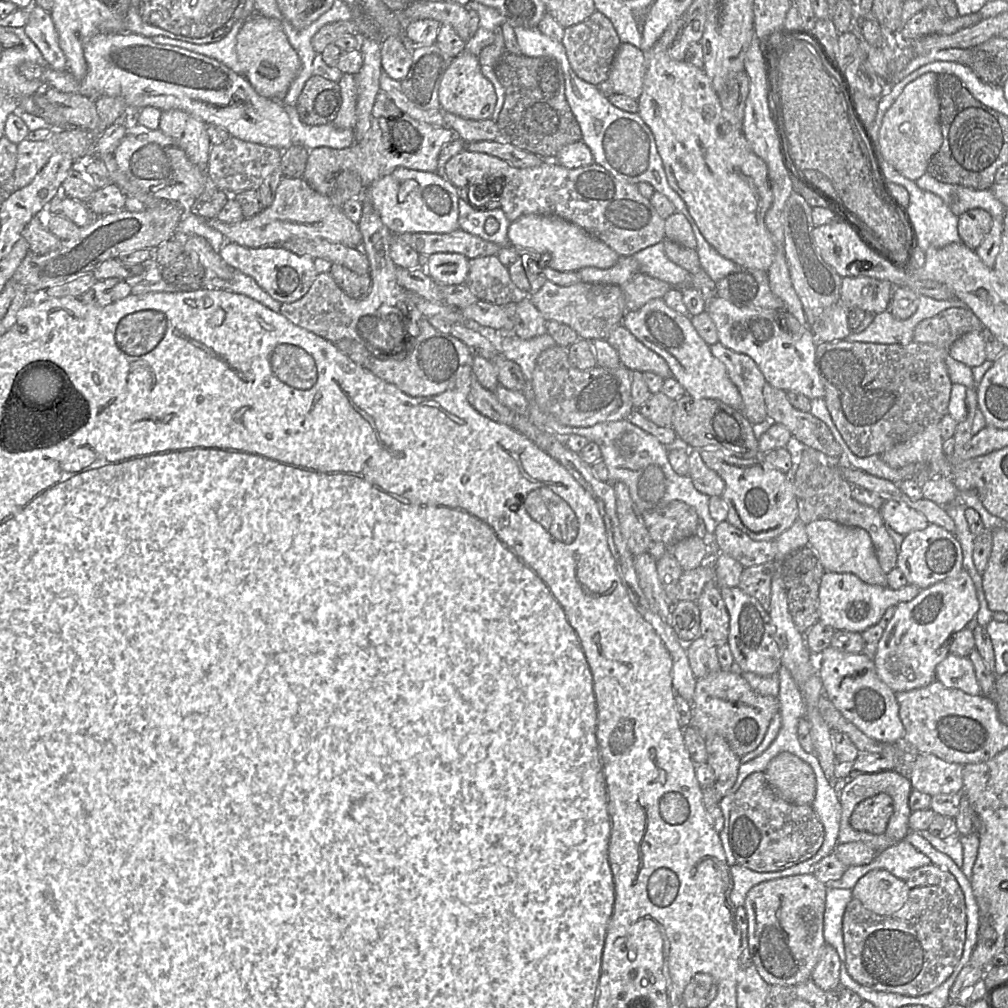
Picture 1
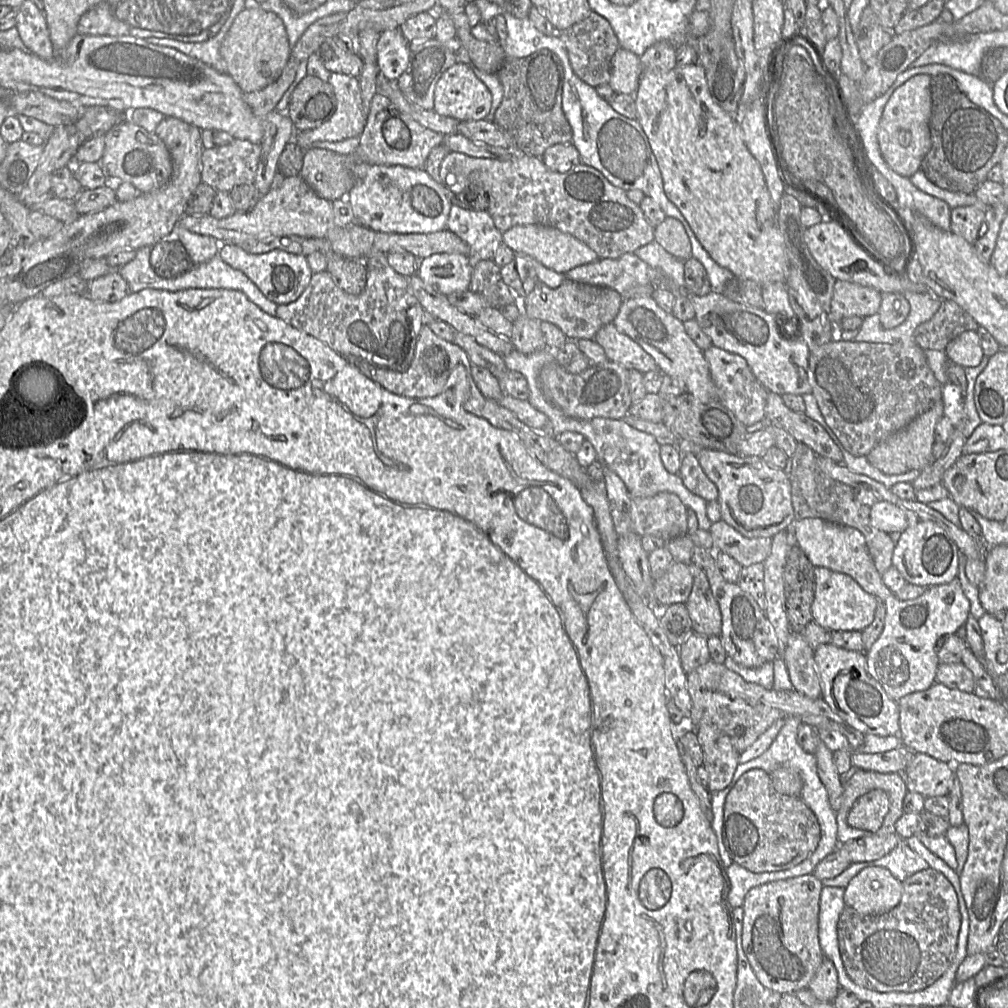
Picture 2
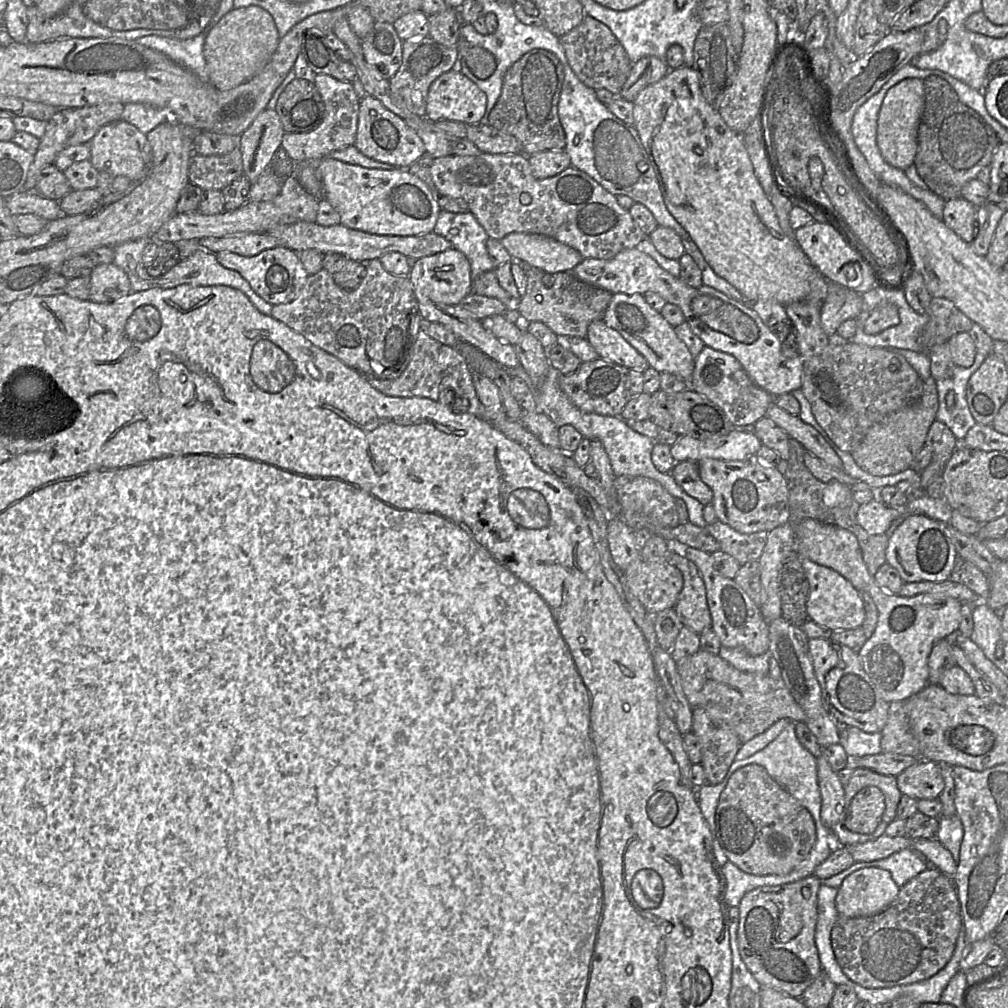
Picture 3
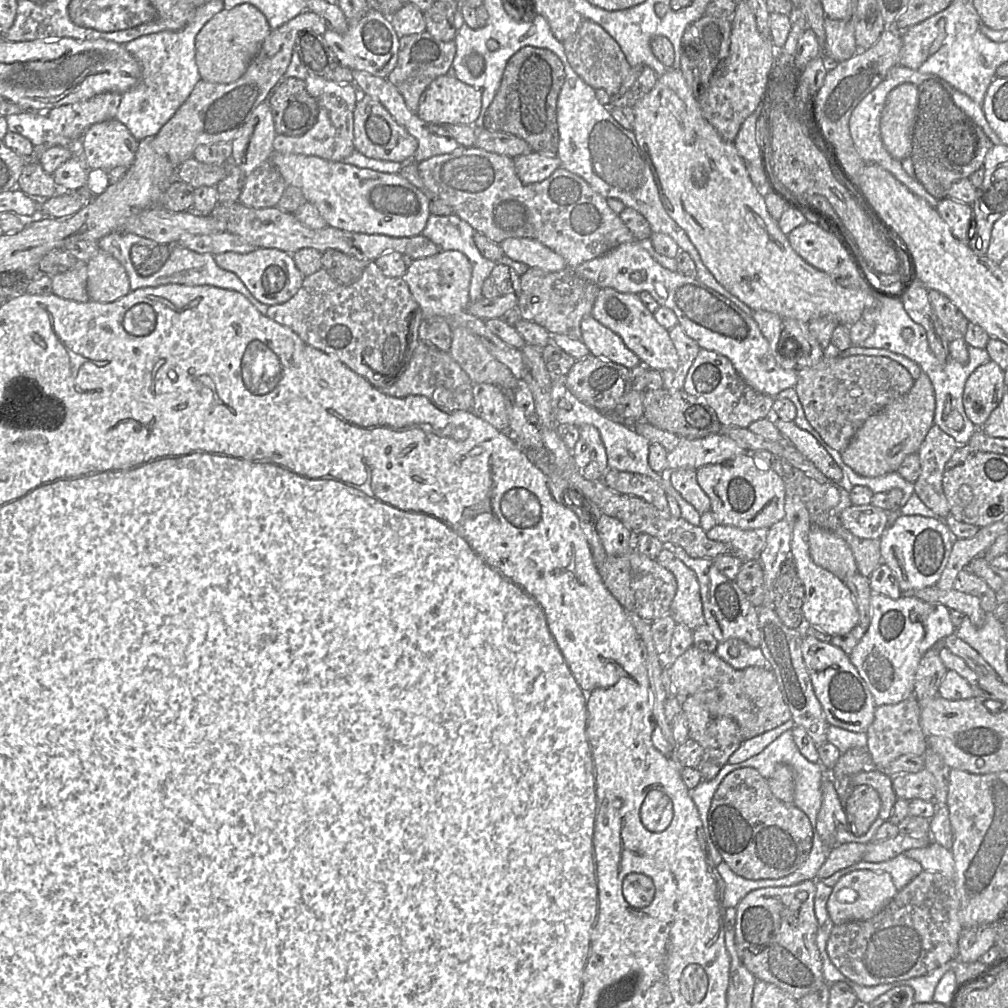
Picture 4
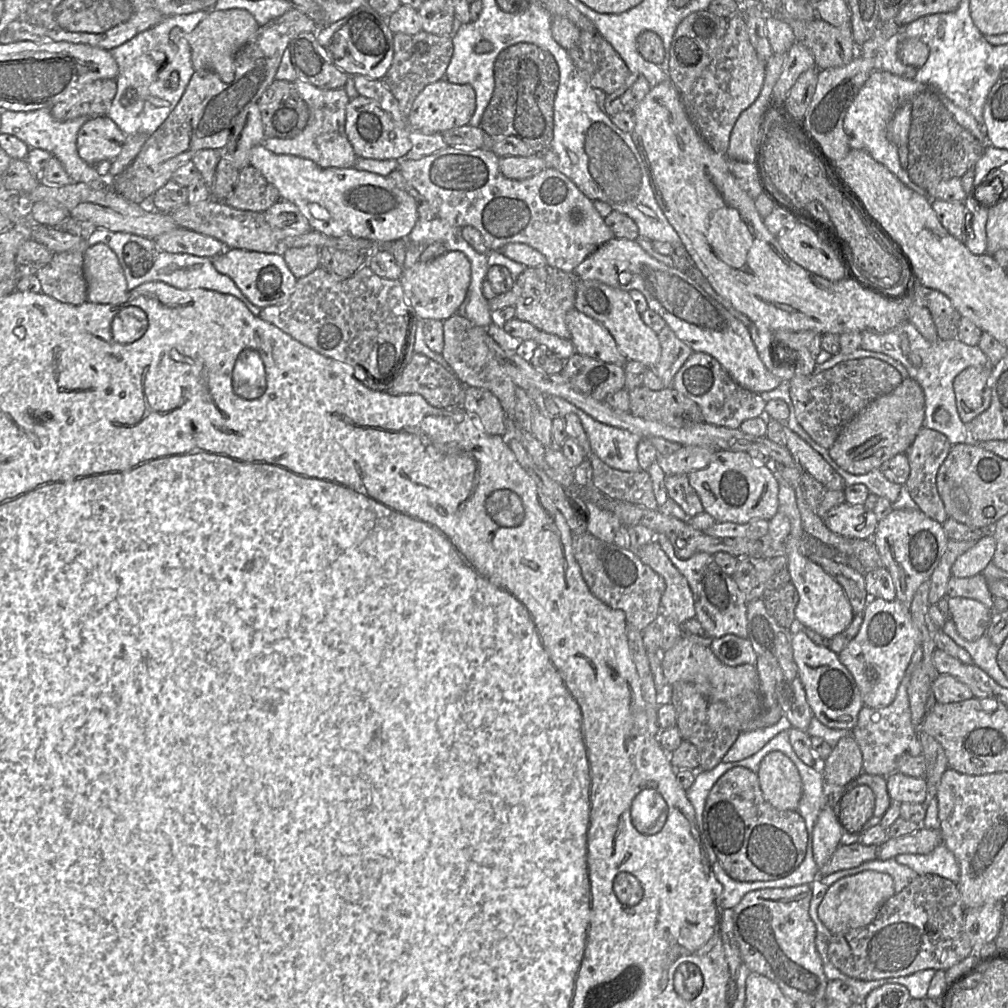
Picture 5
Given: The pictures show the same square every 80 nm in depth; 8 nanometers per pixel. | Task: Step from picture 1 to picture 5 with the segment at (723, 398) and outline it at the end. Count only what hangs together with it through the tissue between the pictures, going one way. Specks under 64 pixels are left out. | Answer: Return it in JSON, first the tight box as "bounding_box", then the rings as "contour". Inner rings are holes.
{"bounding_box":[574,278,661,368],"contour":[[[579,278],[574,309],[603,325],[613,336],[619,351],[627,360],[639,361],[648,368],[652,368],[659,360],[661,347],[658,334],[643,322],[629,292],[600,281]]]}

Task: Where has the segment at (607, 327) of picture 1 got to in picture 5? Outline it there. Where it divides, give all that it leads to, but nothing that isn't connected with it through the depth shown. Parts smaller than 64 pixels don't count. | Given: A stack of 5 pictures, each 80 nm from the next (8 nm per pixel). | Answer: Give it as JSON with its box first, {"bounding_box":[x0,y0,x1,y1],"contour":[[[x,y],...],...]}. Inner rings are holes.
{"bounding_box":[515,265,578,340],"contour":[[[548,265],[527,267],[517,278],[517,301],[515,318],[528,322],[539,331],[570,340],[571,333],[566,325],[566,314],[574,309],[578,275]]]}

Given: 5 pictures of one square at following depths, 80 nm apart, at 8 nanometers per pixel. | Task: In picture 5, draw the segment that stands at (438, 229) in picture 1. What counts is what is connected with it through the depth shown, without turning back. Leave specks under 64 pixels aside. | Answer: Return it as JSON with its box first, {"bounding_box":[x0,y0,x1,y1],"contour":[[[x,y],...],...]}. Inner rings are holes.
{"bounding_box":[249,143,418,245],"contour":[[[263,143],[250,151],[249,166],[257,169],[264,178],[274,185],[281,200],[295,204],[307,219],[311,229],[332,237],[351,236],[367,239],[377,245],[389,245],[406,239],[418,217],[418,202],[406,191],[400,189],[387,177],[357,170],[355,168],[321,168],[311,160],[294,155],[274,154]]]}

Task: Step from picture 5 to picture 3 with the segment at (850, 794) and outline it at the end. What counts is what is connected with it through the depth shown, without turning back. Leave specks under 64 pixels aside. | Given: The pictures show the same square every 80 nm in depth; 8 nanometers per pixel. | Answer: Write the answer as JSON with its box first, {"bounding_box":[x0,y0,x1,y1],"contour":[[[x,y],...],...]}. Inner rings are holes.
{"bounding_box":[846,786,885,833],"contour":[[[875,786],[859,790],[847,806],[846,827],[852,832],[872,833],[882,820],[885,811],[885,797]]]}

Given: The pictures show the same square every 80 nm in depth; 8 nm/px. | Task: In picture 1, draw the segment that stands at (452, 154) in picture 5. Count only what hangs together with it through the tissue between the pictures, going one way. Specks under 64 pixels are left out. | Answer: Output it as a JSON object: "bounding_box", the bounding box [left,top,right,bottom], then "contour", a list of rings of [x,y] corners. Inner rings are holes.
{"bounding_box":[444,150,665,256],"contour":[[[464,150],[447,161],[444,177],[457,189],[466,186],[470,195],[482,190],[487,198],[494,198],[494,200],[499,198],[499,208],[511,222],[530,214],[558,217],[583,228],[620,256],[632,256],[649,246],[662,242],[665,238],[665,219],[660,217],[650,200],[641,195],[637,184],[617,179],[596,163],[579,168],[565,168],[557,164],[554,159],[545,159],[538,167],[517,168],[495,156]]]}

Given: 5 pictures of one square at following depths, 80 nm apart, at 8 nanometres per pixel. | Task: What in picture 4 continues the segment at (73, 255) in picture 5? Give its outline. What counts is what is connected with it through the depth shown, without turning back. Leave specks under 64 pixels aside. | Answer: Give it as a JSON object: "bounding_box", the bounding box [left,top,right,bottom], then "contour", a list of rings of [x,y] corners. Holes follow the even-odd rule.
{"bounding_box":[51,261,88,303],"contour":[[[83,261],[67,270],[51,277],[52,294],[63,299],[80,303],[88,302],[87,293],[87,267]]]}

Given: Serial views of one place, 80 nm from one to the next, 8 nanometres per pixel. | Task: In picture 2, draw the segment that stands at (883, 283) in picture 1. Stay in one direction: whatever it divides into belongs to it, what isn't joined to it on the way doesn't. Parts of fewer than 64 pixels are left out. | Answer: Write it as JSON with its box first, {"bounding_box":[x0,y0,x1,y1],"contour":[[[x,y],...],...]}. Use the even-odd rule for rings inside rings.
{"bounding_box":[831,280,882,323],"contour":[[[836,280],[831,300],[831,322],[841,323],[844,318],[862,318],[878,313],[882,293],[874,288],[856,283]]]}

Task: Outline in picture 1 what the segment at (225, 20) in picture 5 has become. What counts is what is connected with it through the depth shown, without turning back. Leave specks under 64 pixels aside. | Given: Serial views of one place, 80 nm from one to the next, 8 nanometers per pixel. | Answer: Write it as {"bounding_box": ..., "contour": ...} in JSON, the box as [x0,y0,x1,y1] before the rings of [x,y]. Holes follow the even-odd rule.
{"bounding_box":[236,13,301,101],"contour":[[[253,13],[241,23],[237,34],[236,52],[242,75],[255,91],[263,97],[282,101],[300,71],[301,61],[289,43],[281,22]]]}

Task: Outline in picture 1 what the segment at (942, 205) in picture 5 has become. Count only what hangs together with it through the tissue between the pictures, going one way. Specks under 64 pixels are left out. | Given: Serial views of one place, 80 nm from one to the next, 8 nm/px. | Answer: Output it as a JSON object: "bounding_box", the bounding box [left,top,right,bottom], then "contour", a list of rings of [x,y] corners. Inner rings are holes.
{"bounding_box":[958,209,992,250],"contour":[[[970,209],[958,216],[958,233],[967,247],[975,250],[986,235],[989,233],[992,226],[992,216],[983,209]]]}

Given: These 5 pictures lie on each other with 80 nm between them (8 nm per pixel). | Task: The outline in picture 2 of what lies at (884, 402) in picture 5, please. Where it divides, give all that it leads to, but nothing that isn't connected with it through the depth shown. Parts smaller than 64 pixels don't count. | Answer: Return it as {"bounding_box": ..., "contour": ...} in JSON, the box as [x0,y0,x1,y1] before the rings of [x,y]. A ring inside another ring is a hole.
{"bounding_box":[866,401,943,475],"contour":[[[942,401],[915,418],[910,424],[880,441],[866,456],[869,463],[887,475],[899,475],[911,470],[922,471],[935,459],[932,454],[935,444],[935,426],[943,416]]]}

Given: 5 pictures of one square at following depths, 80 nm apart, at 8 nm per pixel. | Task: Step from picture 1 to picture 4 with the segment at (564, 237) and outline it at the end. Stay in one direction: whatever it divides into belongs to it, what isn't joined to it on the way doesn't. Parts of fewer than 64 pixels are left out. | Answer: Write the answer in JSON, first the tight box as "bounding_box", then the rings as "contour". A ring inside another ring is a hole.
{"bounding_box":[500,238,567,272],"contour":[[[508,238],[501,242],[500,246],[504,255],[522,262],[528,267],[549,272],[557,272],[567,267],[567,263],[561,255],[534,239]]]}

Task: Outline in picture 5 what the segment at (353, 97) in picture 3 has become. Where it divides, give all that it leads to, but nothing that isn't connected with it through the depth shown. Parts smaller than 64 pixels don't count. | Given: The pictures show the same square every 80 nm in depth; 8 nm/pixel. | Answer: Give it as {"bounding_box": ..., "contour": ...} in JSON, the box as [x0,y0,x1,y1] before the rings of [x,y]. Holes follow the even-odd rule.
{"bounding_box":[264,79,358,168],"contour":[[[296,79],[294,84],[309,108],[307,125],[294,138],[265,139],[264,147],[274,154],[294,155],[311,160],[321,168],[352,168],[358,157],[345,131],[346,106],[350,101],[345,89],[324,90],[299,79]]]}

